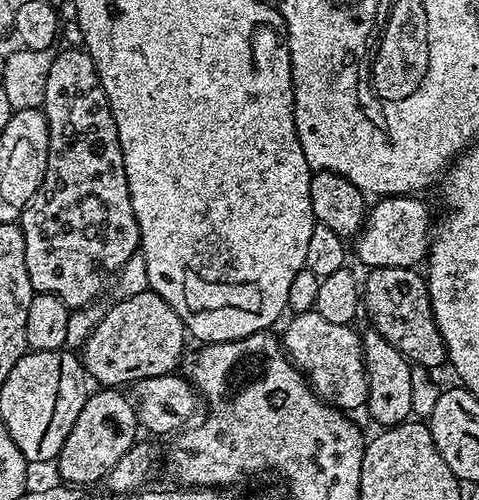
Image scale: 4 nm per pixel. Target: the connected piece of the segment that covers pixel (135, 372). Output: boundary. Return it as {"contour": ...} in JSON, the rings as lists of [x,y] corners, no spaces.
{"contour":[[[150,290],[116,301],[107,313],[104,311],[98,317],[95,328],[89,332],[81,347],[81,363],[86,375],[92,381],[95,379],[99,386],[131,386],[141,379],[174,373],[183,356],[183,319],[172,310],[169,302],[165,302],[165,298]]]}

